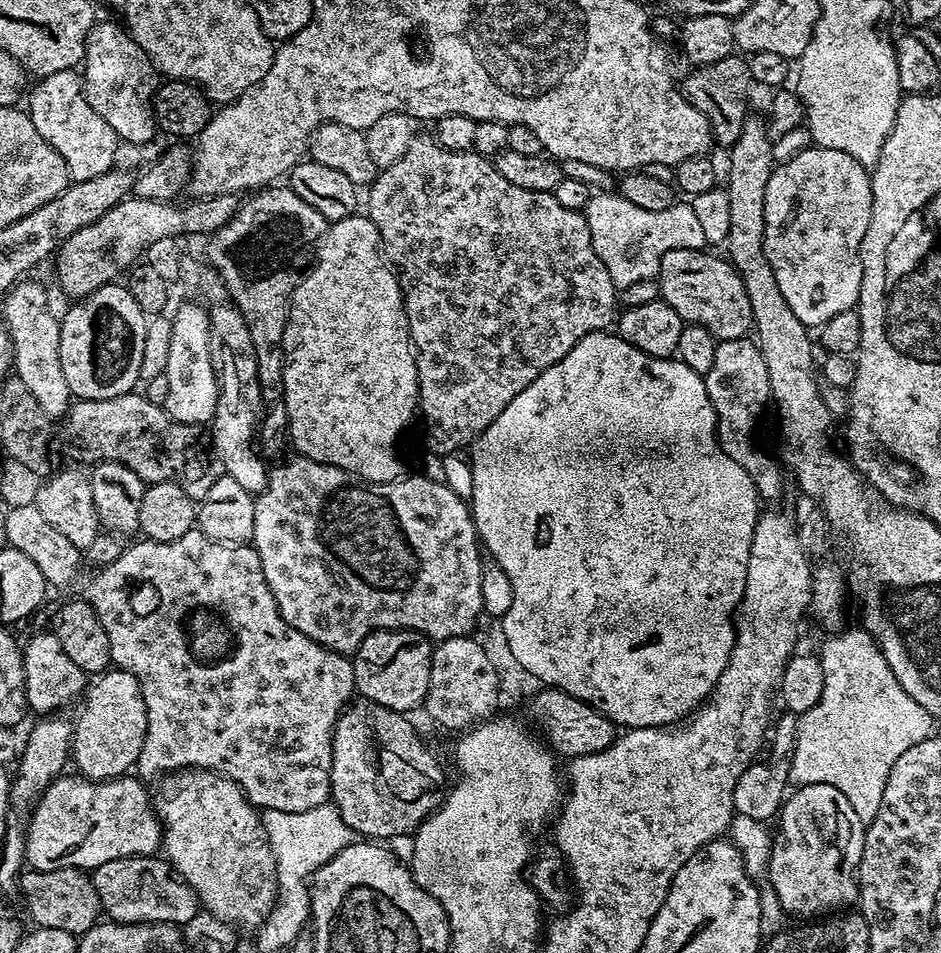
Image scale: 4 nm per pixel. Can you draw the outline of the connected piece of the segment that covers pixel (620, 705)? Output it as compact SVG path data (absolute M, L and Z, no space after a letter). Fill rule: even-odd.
M611 331L592 332L586 338L578 341L560 360L559 364L550 366L538 378L534 378L534 382L530 382L530 386L526 386L526 390L522 390L522 394L518 394L518 398L514 398L514 402L510 402L510 406L506 406L506 410L502 410L502 414L498 414L498 418L494 418L494 422L490 422L488 429L481 436L476 437L471 445L471 452L470 463L474 486L470 497L470 507L472 520L476 524L476 534L481 545L486 549L487 555L489 552L493 556L491 559L494 564L505 572L510 580L510 585L513 587L513 601L510 610L503 616L502 623L514 657L518 658L518 661L522 662L522 665L526 666L526 669L540 680L541 685L551 686L553 689L565 692L568 696L586 702L594 710L598 710L606 718L610 718L613 724L621 729L667 728L673 724L681 723L685 718L691 716L711 696L722 670L726 670L726 666L730 662L730 650L734 646L734 638L736 637L734 613L736 607L740 605L740 599L746 586L746 566L750 558L750 542L754 538L754 526L758 515L758 507L756 508L758 497L754 482L750 482L750 474L746 474L746 470L742 470L742 466L738 466L738 462L734 462L734 458L730 458L720 449L716 435L716 411L712 409L712 400L706 394L703 375L695 373L677 358L654 358L650 354L630 346L630 342L626 342L621 336L615 335Z

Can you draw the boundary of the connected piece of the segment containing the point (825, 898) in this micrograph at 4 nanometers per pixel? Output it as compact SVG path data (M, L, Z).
M802 784L796 793L785 799L779 813L780 829L775 829L772 842L772 857L768 867L768 879L782 902L789 917L820 918L835 913L843 904L855 905L858 900L858 869L864 849L864 829L858 814L846 802L846 794L834 786L825 784Z

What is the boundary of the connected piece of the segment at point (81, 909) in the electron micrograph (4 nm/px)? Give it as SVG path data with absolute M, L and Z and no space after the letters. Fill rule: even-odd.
M78 868L62 870L25 870L20 873L19 895L24 895L28 916L33 925L50 930L66 930L74 937L90 931L101 919L102 909L94 882L87 871Z

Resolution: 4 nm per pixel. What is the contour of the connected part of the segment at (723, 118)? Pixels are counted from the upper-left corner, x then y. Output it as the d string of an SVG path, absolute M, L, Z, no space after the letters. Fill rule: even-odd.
M733 54L722 58L722 62L710 62L710 66L693 67L691 71L684 84L682 80L682 91L690 106L697 108L706 118L713 141L724 146L738 142L738 134L742 134L742 126L750 115L748 88L753 87L753 82L747 59L743 55Z

